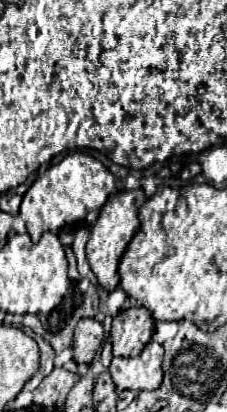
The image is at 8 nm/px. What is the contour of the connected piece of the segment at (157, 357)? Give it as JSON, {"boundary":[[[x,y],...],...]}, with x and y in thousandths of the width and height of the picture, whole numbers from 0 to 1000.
{"boundary":[[[665,828],[604,867],[498,867],[480,886],[480,905],[515,939],[515,954],[568,949],[639,949],[692,944],[718,925],[709,900],[718,876],[718,842]]]}

